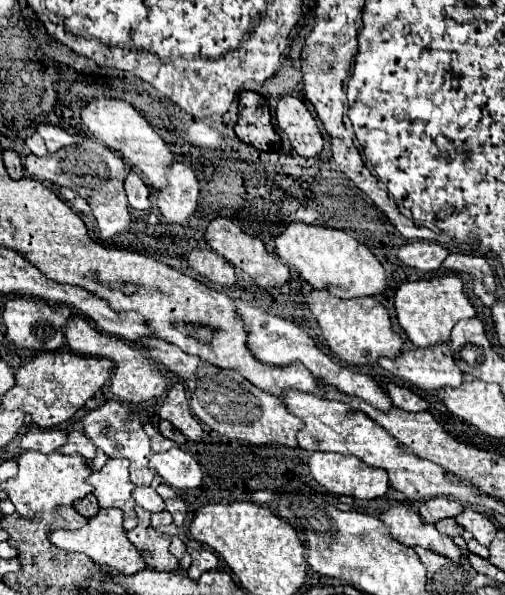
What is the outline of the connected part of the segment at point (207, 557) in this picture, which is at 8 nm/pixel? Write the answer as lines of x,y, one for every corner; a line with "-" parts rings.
188,549
188,553
192,557
192,565
188,569
188,577
190,579
198,579
204,571
210,571
210,569
218,567
218,557
208,549
202,549
202,551

